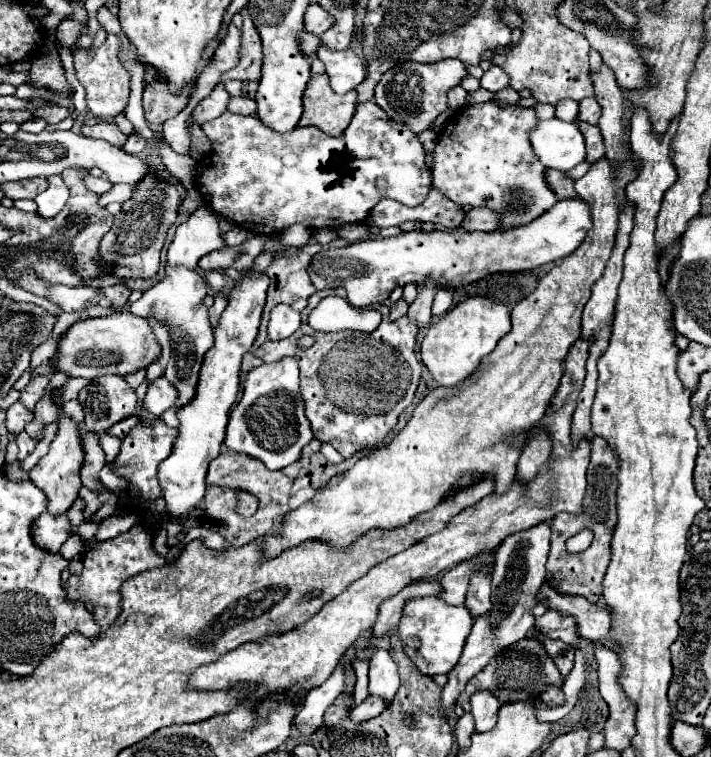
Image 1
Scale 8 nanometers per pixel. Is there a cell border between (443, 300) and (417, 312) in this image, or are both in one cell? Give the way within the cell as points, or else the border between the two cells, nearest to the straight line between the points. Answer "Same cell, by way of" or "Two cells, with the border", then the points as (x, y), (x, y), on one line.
Two cells, with the border (434, 319), (432, 313), (432, 305), (438, 287)

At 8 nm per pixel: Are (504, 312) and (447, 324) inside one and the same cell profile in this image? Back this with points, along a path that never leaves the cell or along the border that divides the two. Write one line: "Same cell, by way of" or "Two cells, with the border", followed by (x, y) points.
Same cell, by way of (483, 322)

